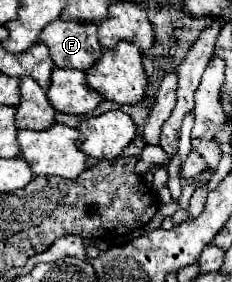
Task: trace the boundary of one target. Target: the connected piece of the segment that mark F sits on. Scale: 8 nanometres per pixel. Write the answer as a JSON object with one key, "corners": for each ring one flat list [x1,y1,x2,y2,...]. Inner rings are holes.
{"corners":[[58,18,40,32,38,42,48,46,56,68,88,70,102,54,98,26,92,22,64,22]]}

